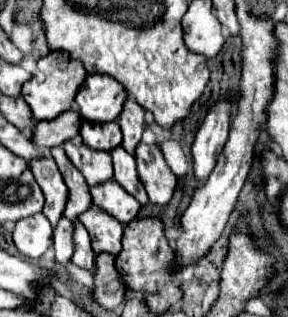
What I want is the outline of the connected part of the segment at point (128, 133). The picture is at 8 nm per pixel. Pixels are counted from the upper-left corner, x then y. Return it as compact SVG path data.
M128 100L128 102L126 102L126 108L122 110L122 116L120 116L118 124L120 124L122 134L124 134L122 148L134 156L136 146L138 146L138 142L140 142L140 138L142 138L144 128L146 128L144 108L142 108L138 102Z

